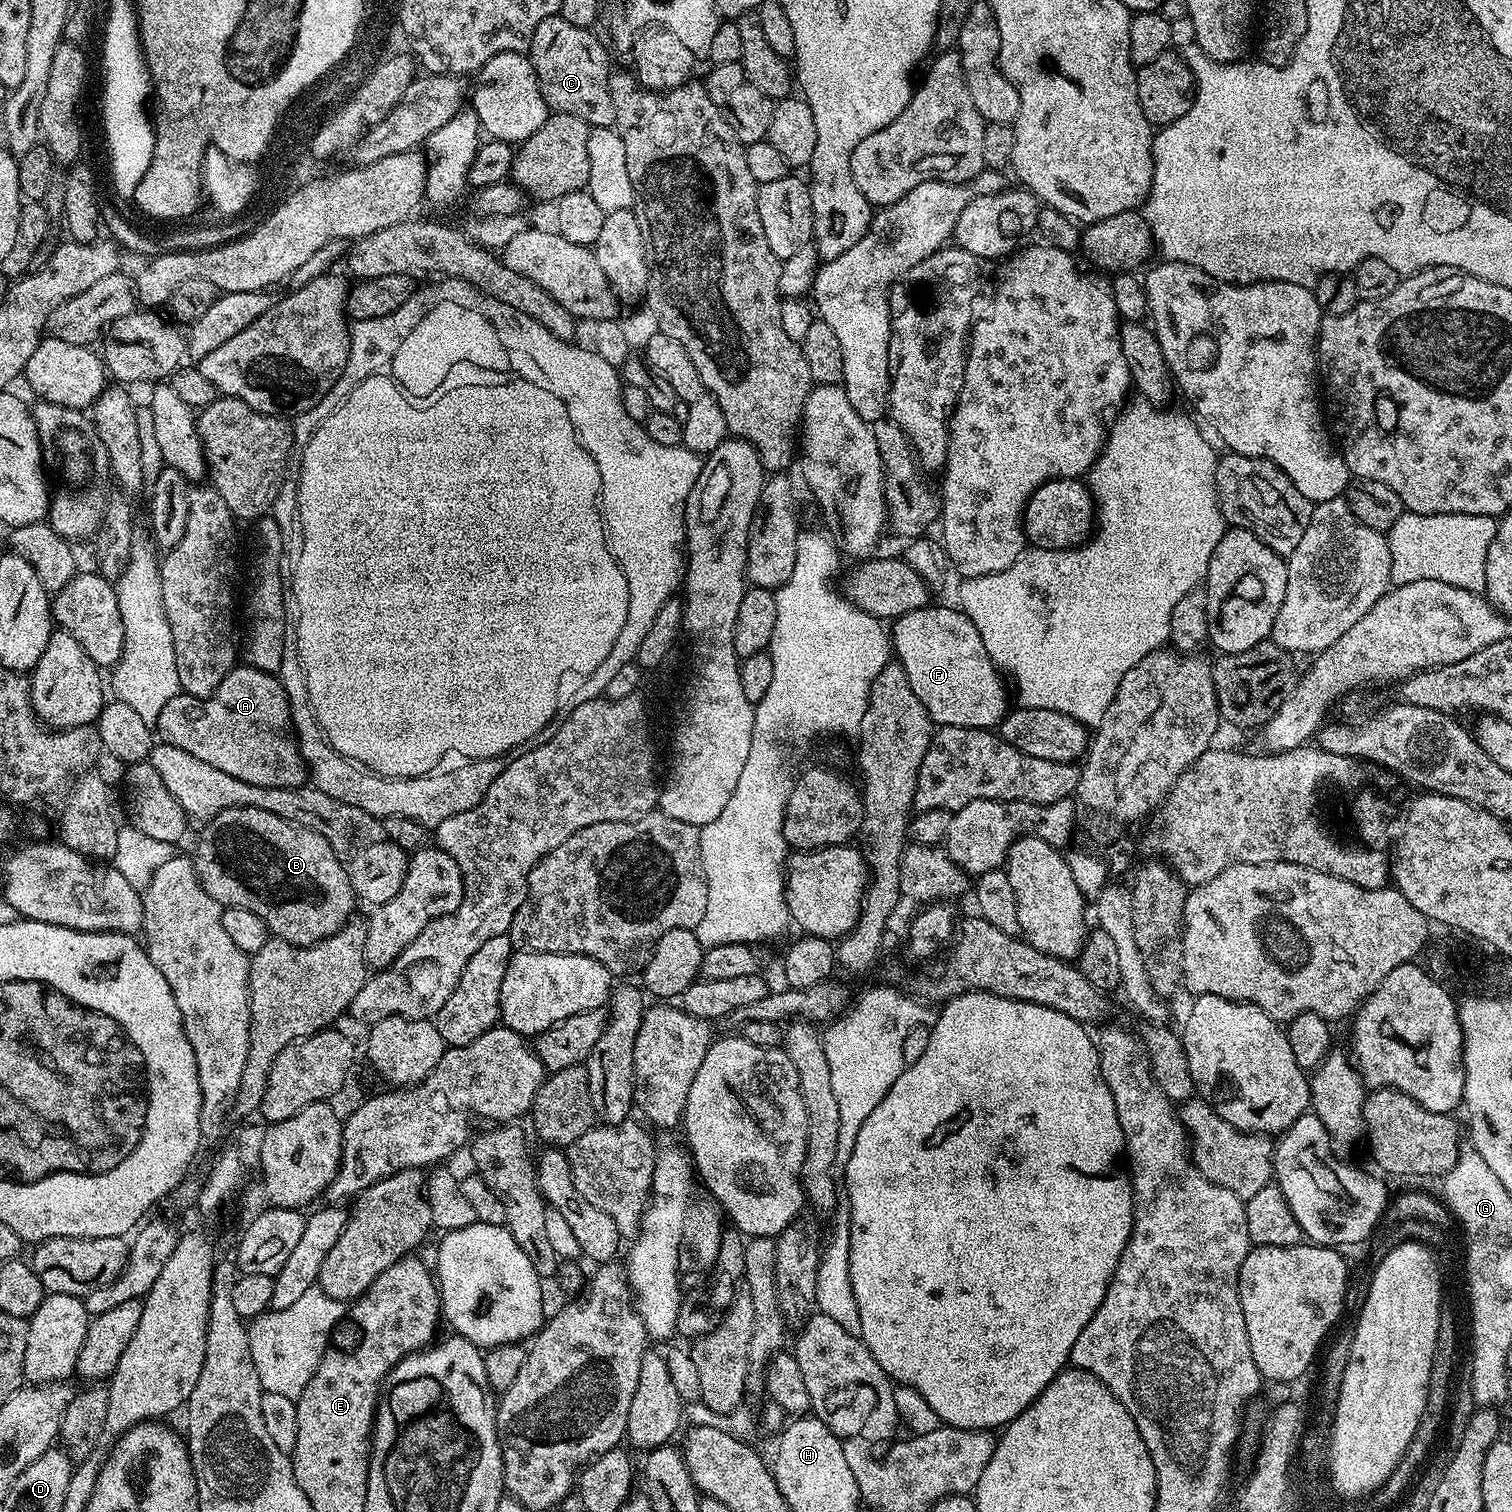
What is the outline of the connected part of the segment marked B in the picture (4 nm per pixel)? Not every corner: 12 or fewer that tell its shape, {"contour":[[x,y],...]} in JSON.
{"contour":[[257,808],[199,829],[210,898],[305,948],[353,915],[345,861]]}

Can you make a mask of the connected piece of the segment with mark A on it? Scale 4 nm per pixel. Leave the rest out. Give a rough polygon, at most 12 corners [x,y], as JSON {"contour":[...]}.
{"contour":[[279,675],[162,706],[163,743],[254,786],[310,776]]}

